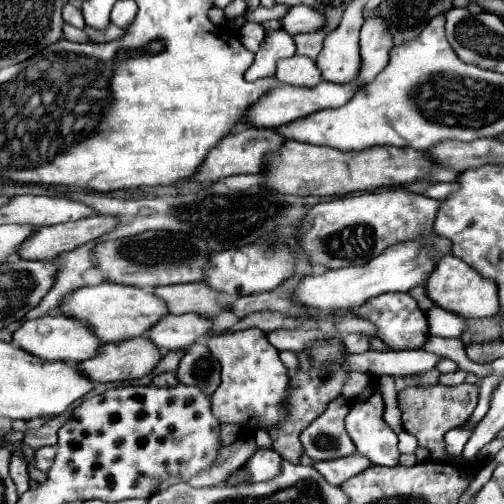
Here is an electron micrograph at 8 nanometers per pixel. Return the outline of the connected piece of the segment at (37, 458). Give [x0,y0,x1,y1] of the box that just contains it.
[34,446,54,472]

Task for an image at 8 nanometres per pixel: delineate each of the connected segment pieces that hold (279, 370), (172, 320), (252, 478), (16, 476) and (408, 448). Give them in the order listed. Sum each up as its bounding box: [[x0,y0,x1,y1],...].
[[208,328,288,436],[144,314,212,350],[246,450,282,482],[10,456,28,496],[398,430,418,454]]

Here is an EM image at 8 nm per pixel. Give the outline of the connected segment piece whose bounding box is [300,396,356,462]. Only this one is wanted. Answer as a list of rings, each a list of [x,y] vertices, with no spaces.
[[[338,396],[326,408],[326,412],[316,418],[300,436],[304,452],[316,460],[334,460],[350,456],[356,452],[354,442],[346,434],[344,420],[348,416],[348,400]]]

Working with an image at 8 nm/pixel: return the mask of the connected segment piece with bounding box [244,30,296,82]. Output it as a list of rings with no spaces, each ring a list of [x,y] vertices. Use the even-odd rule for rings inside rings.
[[[274,30],[264,38],[264,44],[260,46],[254,64],[244,74],[246,80],[260,80],[260,78],[272,78],[276,72],[276,62],[282,58],[294,56],[296,46],[294,40],[284,30]]]

